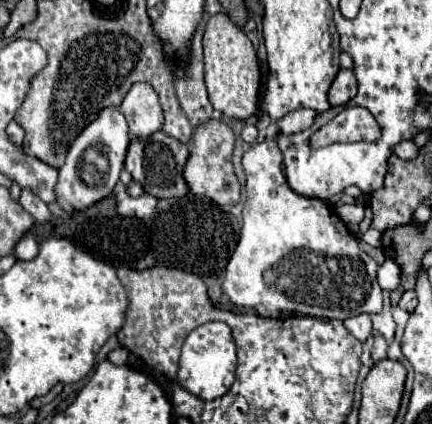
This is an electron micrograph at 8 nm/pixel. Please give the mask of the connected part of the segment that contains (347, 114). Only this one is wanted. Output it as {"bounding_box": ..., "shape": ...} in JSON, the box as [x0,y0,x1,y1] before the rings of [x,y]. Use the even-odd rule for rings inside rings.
{"bounding_box":[309,107,381,147],"shape":[[[347,107],[327,125],[315,131],[309,139],[311,147],[325,147],[331,143],[347,141],[377,141],[381,137],[381,127],[365,107]]]}

